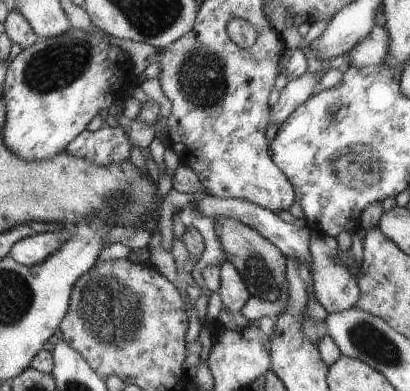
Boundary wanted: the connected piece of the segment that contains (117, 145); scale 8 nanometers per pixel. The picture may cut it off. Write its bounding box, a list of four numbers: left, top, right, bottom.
[66,125,133,166]

